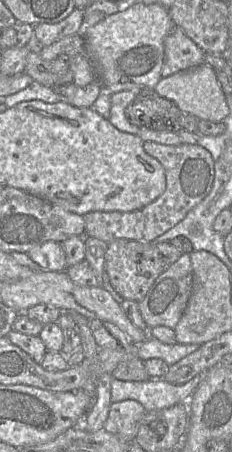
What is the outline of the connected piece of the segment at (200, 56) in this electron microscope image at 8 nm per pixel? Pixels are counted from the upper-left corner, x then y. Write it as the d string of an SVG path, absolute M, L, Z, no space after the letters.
M173 26L164 41L164 63L161 77L204 63L205 52L179 27Z

